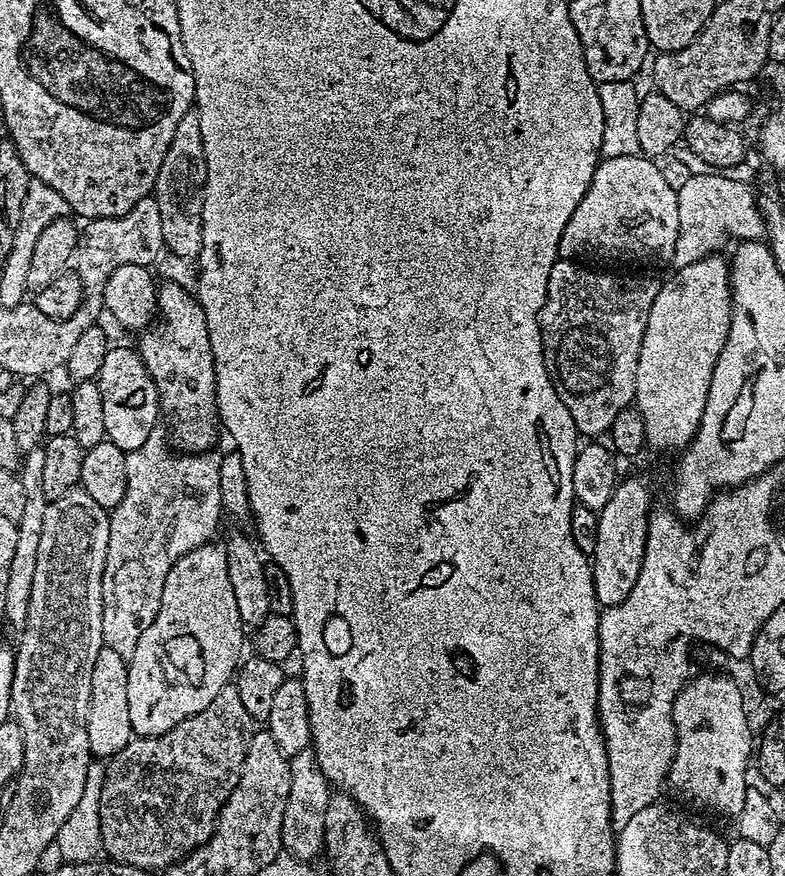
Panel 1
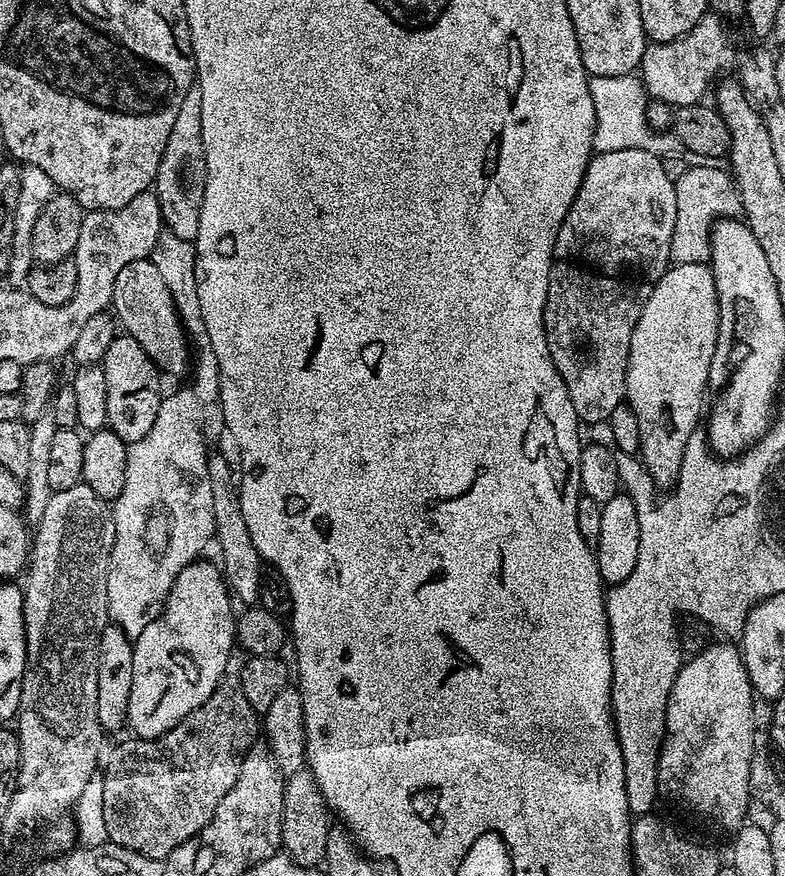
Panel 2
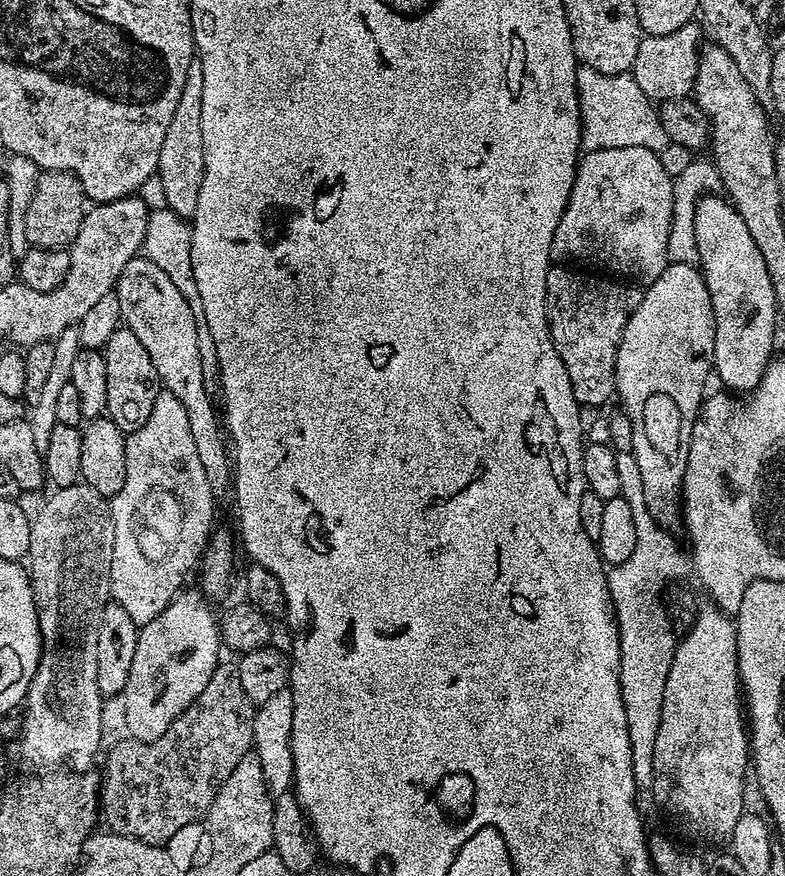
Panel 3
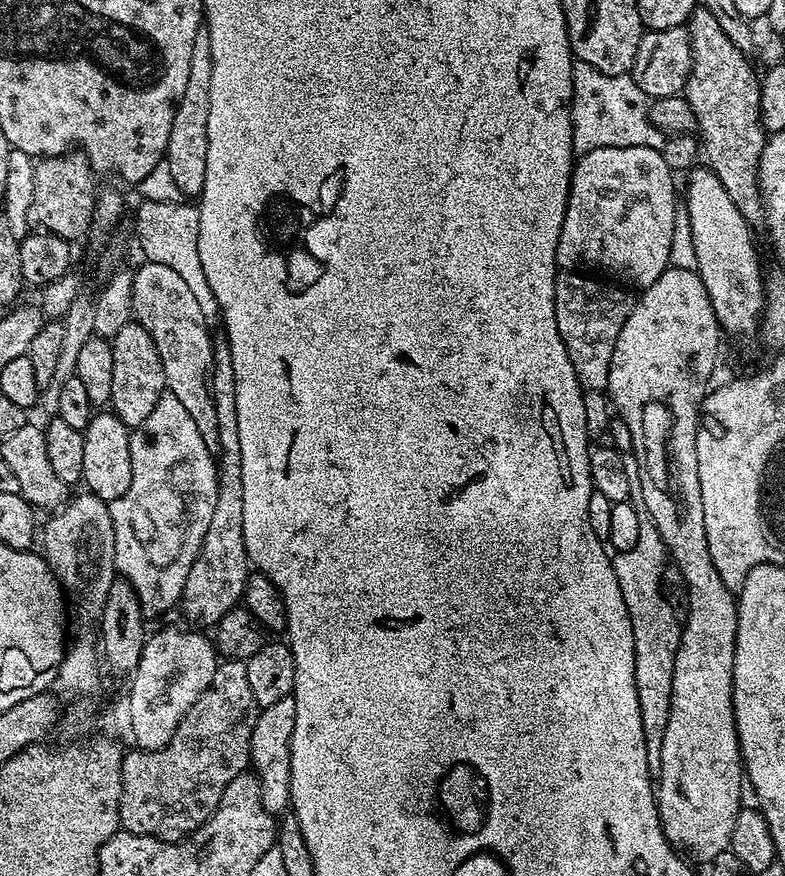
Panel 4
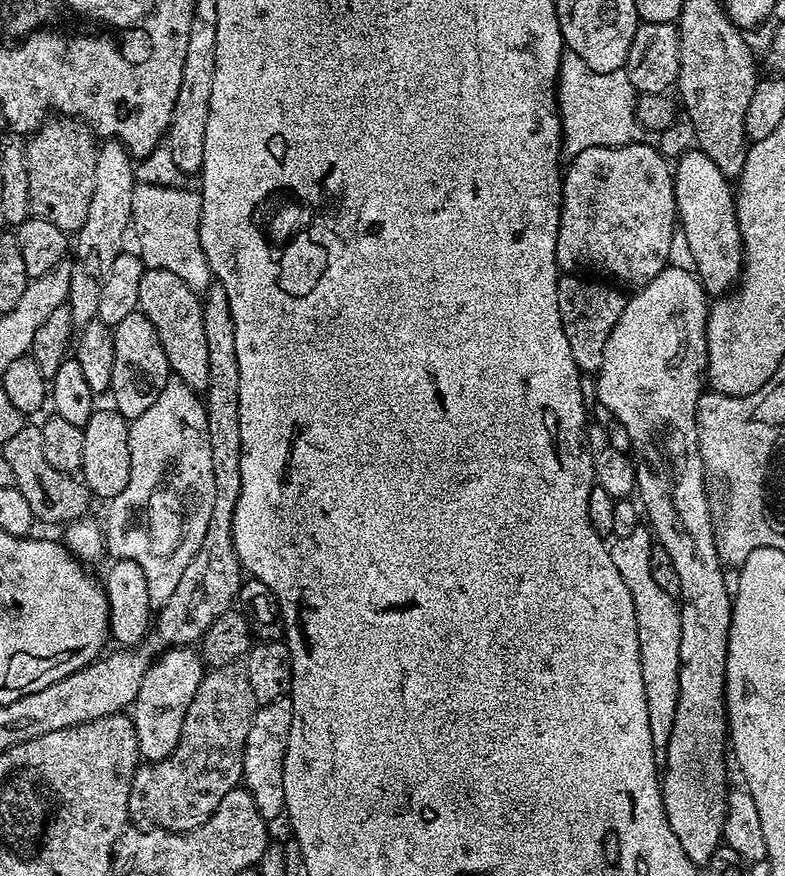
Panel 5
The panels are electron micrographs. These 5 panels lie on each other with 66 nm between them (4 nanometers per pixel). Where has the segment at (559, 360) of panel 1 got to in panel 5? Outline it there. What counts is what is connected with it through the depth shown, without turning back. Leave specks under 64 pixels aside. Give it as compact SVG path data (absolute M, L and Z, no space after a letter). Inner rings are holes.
M576 274L561 275L559 281L558 310L562 314L562 330L566 330L566 342L570 342L570 354L574 354L574 362L580 367L581 373L595 374L600 371L602 358L604 357L604 347L624 309L626 303L625 293L620 293L623 291L611 283L600 282L604 284L595 284L592 278L581 278Z

